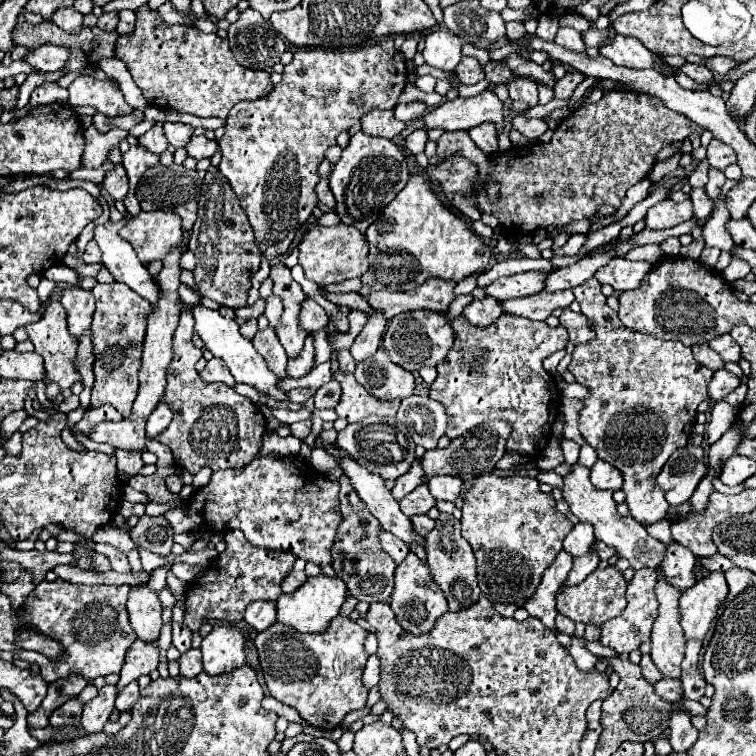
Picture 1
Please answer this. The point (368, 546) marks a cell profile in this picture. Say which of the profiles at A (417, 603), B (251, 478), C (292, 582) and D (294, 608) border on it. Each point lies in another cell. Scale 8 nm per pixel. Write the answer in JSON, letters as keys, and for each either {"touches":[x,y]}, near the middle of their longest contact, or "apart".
{"A":{"touches":[393,582]},"B":{"touches":[340,521]},"C":"apart","D":{"touches":[344,582]}}

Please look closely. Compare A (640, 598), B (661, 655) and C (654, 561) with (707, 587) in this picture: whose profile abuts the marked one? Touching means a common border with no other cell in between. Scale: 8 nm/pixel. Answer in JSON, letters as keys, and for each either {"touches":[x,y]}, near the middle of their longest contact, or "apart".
{"A":"apart","B":{"touches":[679,617]},"C":"apart"}

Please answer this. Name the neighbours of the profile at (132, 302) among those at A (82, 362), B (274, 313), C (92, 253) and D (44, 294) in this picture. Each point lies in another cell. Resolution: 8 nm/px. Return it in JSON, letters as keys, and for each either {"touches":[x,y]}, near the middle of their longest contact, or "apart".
{"A":{"touches":[93,358]},"B":"apart","C":"apart","D":"apart"}

